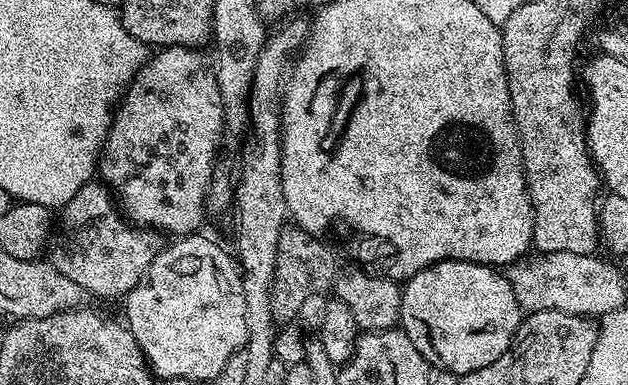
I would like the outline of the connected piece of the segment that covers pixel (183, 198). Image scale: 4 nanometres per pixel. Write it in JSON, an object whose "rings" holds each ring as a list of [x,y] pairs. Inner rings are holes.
{"rings":[[[163,47],[147,58],[146,64],[134,74],[133,81],[126,88],[126,94],[122,96],[118,106],[114,109],[114,120],[110,123],[110,132],[102,146],[102,154],[98,157],[96,168],[101,182],[116,196],[117,206],[131,224],[137,228],[153,229],[158,233],[167,231],[170,237],[195,234],[201,228],[198,226],[201,225],[202,218],[208,215],[206,197],[210,193],[210,181],[216,174],[214,158],[218,155],[218,146],[222,143],[222,135],[224,136],[225,115],[221,105],[220,89],[217,88],[215,68],[212,66],[211,60],[206,60],[200,52],[201,50],[193,47]]]}

